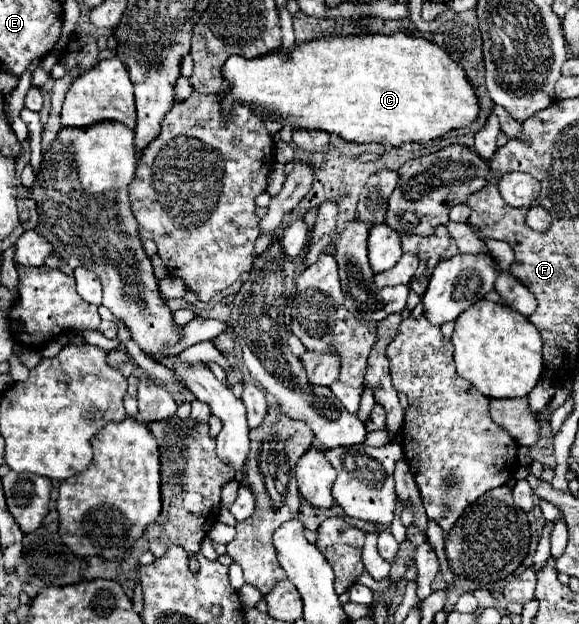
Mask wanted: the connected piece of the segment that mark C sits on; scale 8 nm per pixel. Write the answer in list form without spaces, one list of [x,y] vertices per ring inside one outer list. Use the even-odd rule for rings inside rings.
[[[403,32],[393,34],[393,36],[383,36],[383,34],[359,34],[359,36],[341,36],[341,34],[331,34],[331,36],[321,36],[317,40],[305,42],[301,46],[295,46],[291,50],[291,54],[283,54],[283,52],[273,52],[273,56],[261,56],[257,60],[245,60],[241,56],[231,56],[223,68],[223,76],[227,78],[227,82],[231,84],[231,92],[223,94],[221,106],[225,116],[229,114],[233,102],[245,102],[249,104],[261,118],[273,118],[279,120],[281,124],[291,124],[293,128],[313,128],[313,130],[327,130],[329,134],[339,134],[343,140],[351,140],[351,142],[377,142],[377,144],[391,144],[391,146],[401,146],[405,142],[429,142],[433,138],[441,138],[443,134],[447,134],[449,130],[457,130],[457,128],[467,128],[471,126],[477,116],[479,116],[479,100],[477,94],[473,90],[473,84],[469,82],[467,72],[463,70],[463,66],[455,60],[451,60],[451,56],[447,54],[445,48],[437,46],[435,42],[427,40],[427,38],[415,38],[415,36],[407,36]]]

